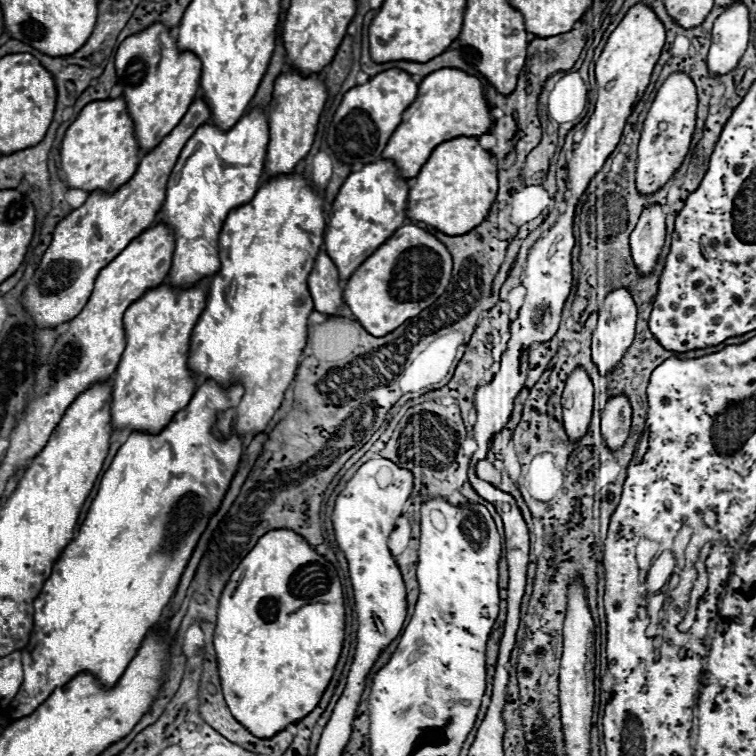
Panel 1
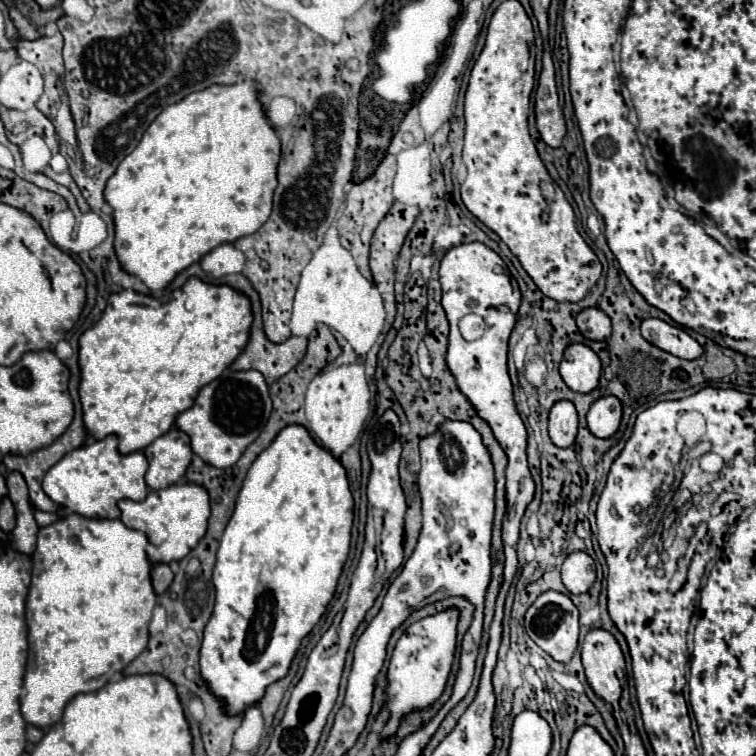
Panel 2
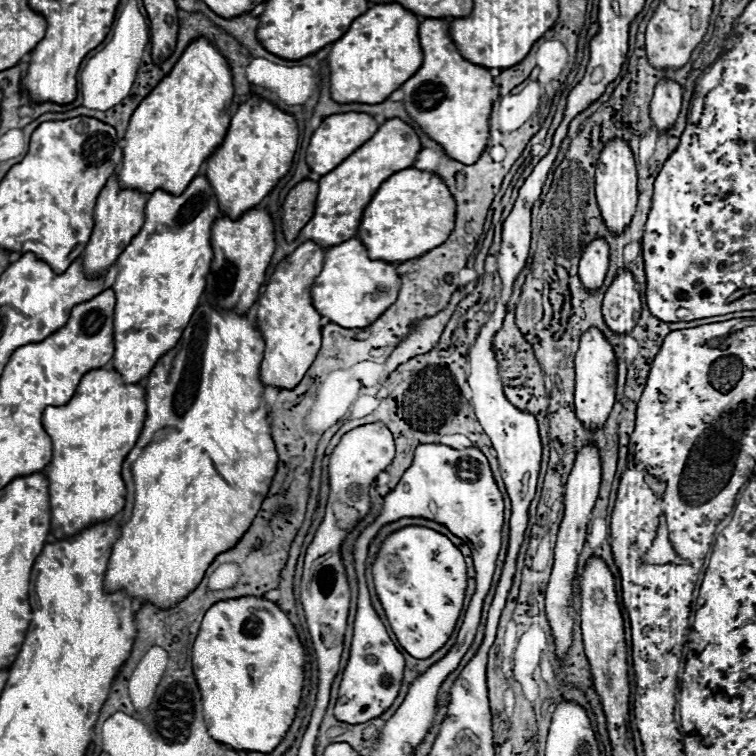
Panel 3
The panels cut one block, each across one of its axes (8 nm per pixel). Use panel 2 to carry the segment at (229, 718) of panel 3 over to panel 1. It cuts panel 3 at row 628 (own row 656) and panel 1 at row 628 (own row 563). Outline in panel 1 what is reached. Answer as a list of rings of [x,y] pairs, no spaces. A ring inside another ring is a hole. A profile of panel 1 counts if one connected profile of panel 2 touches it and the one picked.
[[[294,530],[264,534],[230,576],[218,606],[214,648],[222,692],[232,716],[254,736],[272,738],[288,724],[310,714],[334,674],[344,642],[344,626],[344,592],[336,568]]]

